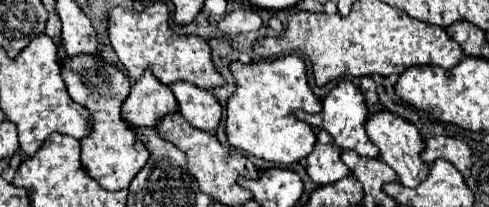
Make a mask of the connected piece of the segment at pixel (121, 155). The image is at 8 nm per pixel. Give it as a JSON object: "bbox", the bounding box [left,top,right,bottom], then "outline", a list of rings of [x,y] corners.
{"bbox":[61,55,149,191],"outline":[[[81,55],[81,65],[75,65],[75,59],[61,63],[61,73],[67,83],[71,99],[87,107],[93,115],[91,135],[81,139],[81,163],[85,171],[107,191],[127,189],[131,179],[143,169],[149,161],[149,151],[143,143],[137,141],[133,129],[121,119],[121,105],[129,95],[131,81],[117,67],[105,63],[101,57]]]}

